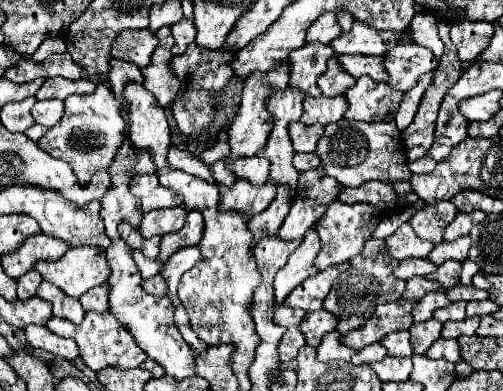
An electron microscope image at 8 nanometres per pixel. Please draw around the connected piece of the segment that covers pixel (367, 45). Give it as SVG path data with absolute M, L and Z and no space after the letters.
M354 21L348 33L336 37L330 47L334 53L358 53L358 55L386 55L386 51L396 43L412 43L408 31L378 31L366 23Z

